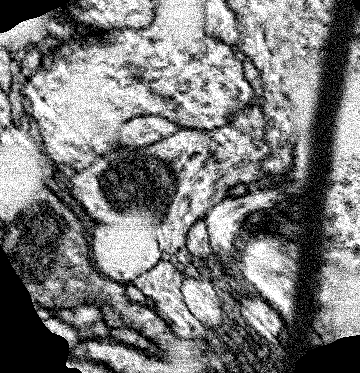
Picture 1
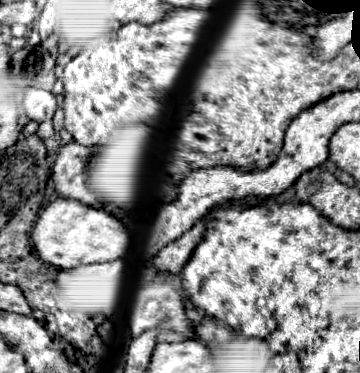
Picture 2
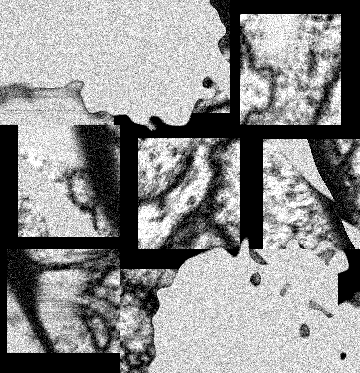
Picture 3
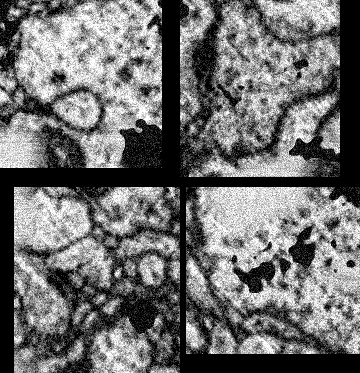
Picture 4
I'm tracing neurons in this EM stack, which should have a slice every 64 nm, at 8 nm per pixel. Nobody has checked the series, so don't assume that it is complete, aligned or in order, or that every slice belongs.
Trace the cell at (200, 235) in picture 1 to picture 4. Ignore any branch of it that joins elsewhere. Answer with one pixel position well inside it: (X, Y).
(151, 267)

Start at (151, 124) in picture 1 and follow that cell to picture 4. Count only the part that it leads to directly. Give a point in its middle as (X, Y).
(79, 109)

